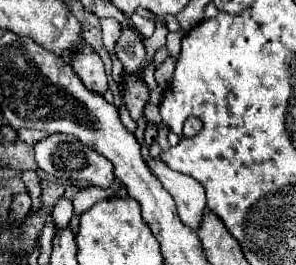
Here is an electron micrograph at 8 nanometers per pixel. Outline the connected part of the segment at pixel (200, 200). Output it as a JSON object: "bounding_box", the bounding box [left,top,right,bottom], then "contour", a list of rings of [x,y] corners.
{"bounding_box":[147,160,205,230],"contour":[[[147,160],[149,168],[153,168],[155,176],[163,184],[163,188],[173,196],[177,204],[177,214],[185,226],[191,230],[199,230],[201,218],[205,214],[205,192],[203,186],[199,186],[191,176],[183,176],[167,164],[157,160]]]}

